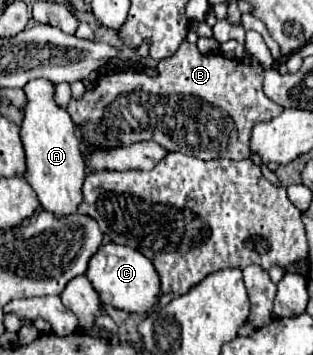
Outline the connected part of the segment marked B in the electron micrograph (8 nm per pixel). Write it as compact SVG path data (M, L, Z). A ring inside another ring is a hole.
M182 42L172 60L162 62L162 74L156 78L136 70L108 74L82 98L72 98L68 110L78 124L82 144L90 148L110 150L152 138L170 152L190 154L200 160L244 160L250 158L250 130L284 110L266 98L262 76L260 66L230 60L220 52L200 54L196 44Z

